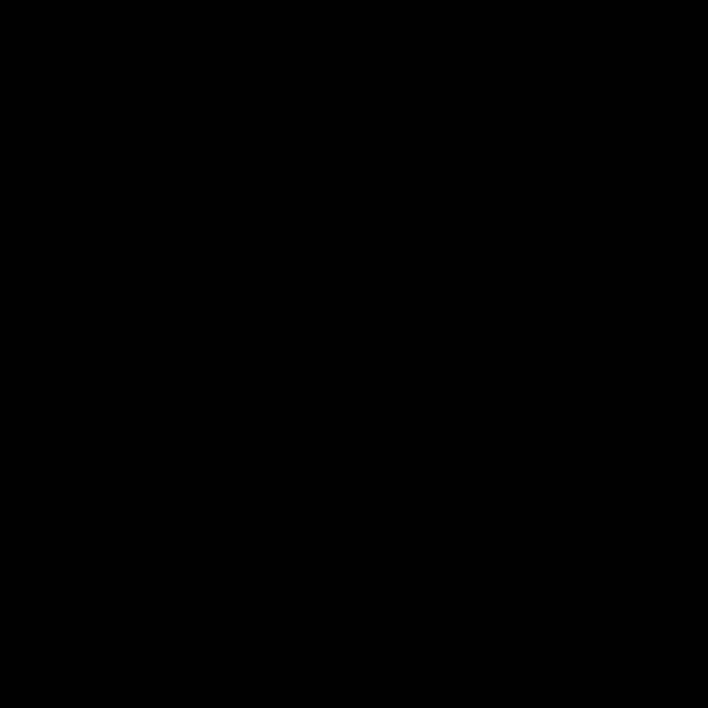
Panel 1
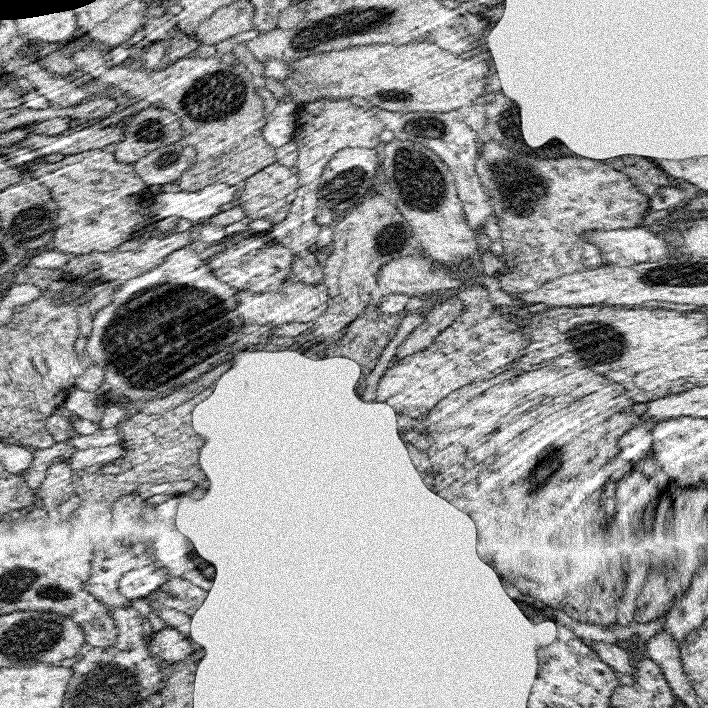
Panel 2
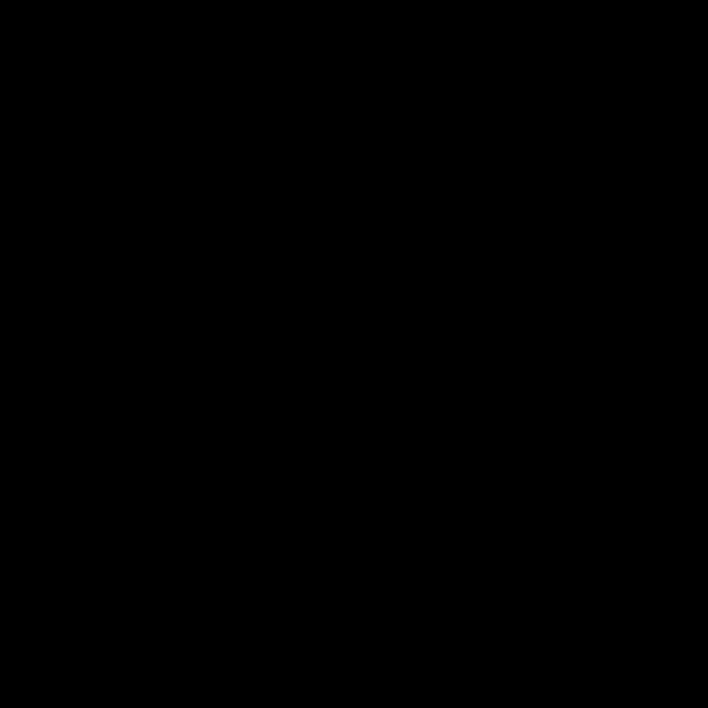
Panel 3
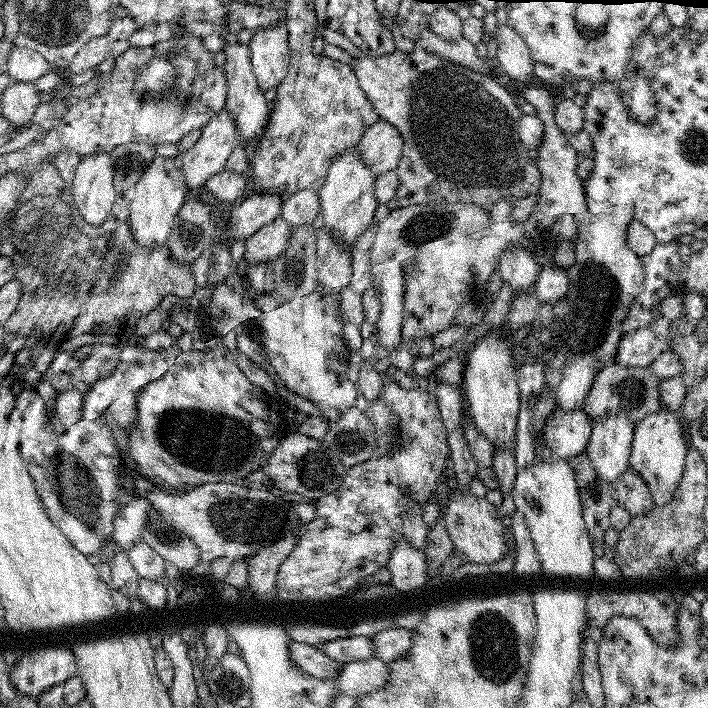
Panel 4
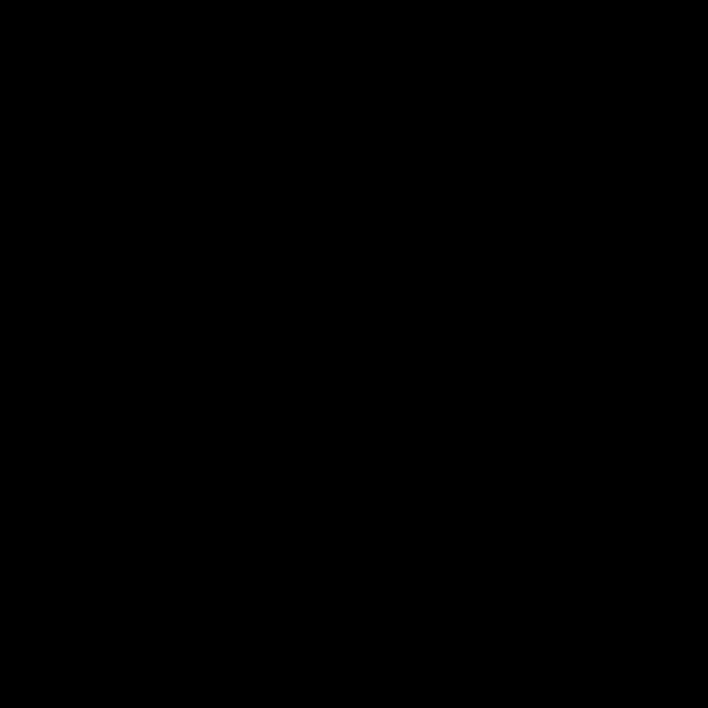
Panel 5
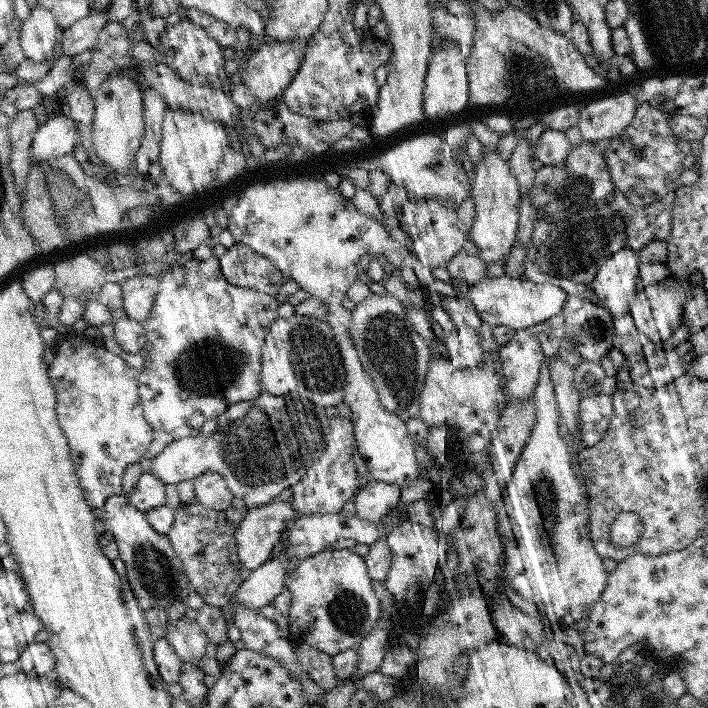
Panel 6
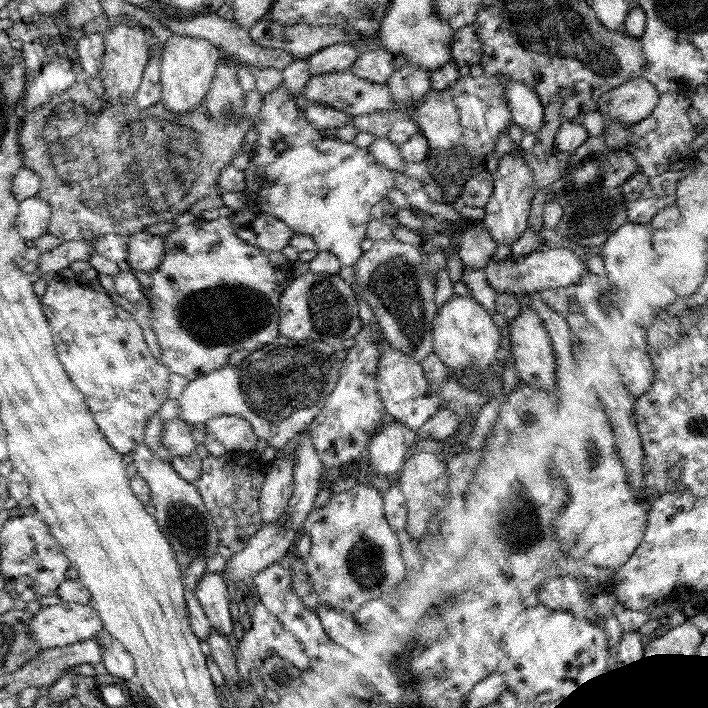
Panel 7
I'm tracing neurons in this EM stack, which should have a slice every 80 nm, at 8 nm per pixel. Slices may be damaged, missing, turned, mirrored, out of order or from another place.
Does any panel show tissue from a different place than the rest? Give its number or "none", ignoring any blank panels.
2

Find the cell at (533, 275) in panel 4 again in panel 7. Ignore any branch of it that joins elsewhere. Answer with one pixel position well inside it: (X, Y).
(528, 111)

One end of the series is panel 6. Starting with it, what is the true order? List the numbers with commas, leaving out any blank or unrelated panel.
6, 7, 4

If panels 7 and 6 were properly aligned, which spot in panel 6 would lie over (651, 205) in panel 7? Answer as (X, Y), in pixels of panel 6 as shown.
(641, 233)

